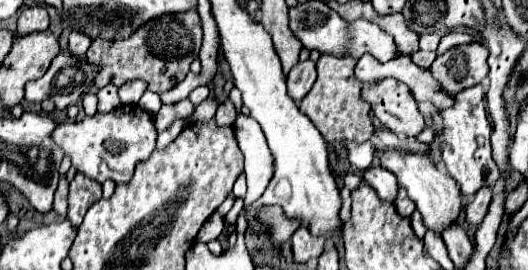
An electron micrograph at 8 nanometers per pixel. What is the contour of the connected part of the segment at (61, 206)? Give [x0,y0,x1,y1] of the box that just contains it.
[53,176,69,219]

